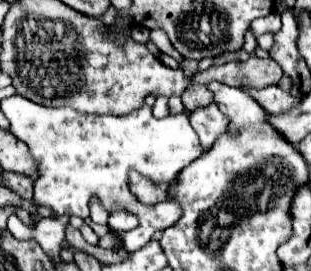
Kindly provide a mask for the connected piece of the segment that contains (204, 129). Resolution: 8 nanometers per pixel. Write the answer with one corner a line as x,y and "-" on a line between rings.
210,102
208,108
198,108
196,112
192,112
190,124
196,130
196,134
200,136
204,150
208,150
214,144
214,140
228,128
228,120
220,112
216,102

